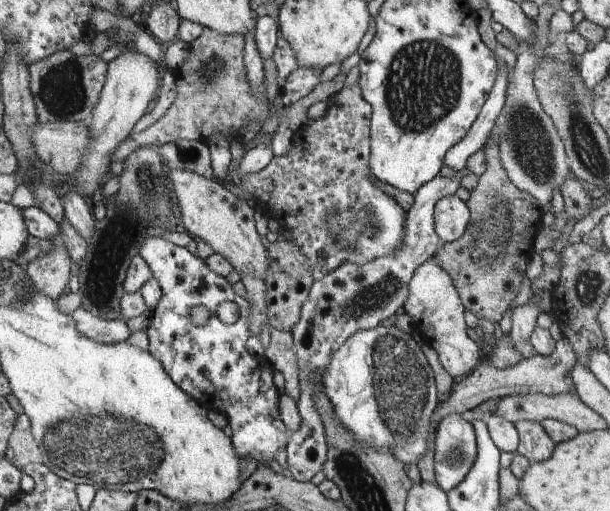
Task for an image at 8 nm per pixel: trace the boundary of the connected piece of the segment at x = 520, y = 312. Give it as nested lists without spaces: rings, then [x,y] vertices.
[[[544,290],[538,302],[529,299],[523,305],[513,307],[512,330],[509,337],[513,347],[520,353],[522,359],[531,360],[536,357],[536,351],[532,346],[530,337],[538,325],[538,315],[551,310],[550,292],[550,290]]]

